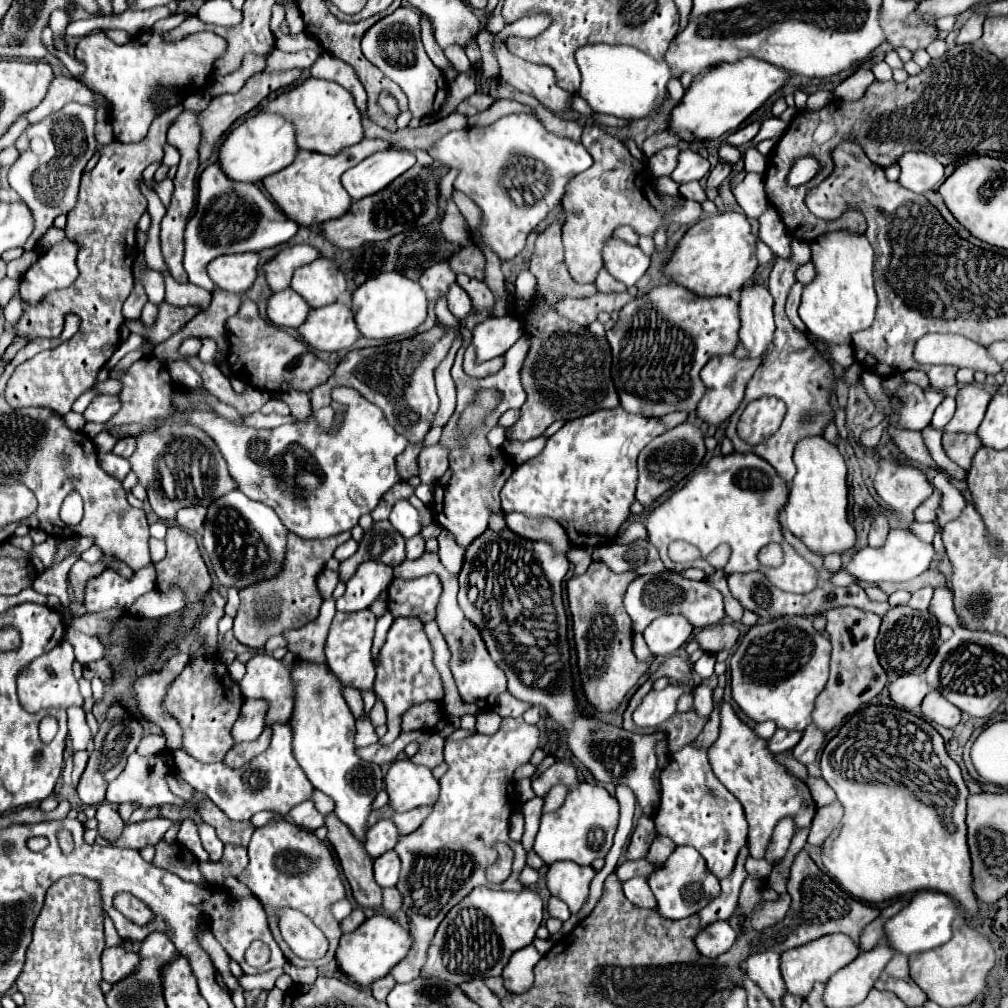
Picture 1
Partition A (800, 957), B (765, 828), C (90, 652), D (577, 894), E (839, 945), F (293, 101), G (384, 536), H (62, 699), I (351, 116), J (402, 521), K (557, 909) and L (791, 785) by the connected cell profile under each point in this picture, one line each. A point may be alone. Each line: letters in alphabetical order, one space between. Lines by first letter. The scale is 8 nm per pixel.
A E
B L
C
D
F I
G
H
J
K

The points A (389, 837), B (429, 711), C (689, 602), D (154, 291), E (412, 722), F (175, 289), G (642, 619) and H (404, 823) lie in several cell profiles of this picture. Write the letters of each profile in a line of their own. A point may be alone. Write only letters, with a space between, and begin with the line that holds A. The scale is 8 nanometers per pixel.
A
B E
C G
D
F
H

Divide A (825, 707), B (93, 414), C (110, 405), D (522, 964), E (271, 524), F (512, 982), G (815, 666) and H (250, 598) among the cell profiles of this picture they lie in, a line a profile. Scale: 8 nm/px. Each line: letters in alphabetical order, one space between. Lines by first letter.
A
B C
D F
E
G
H

